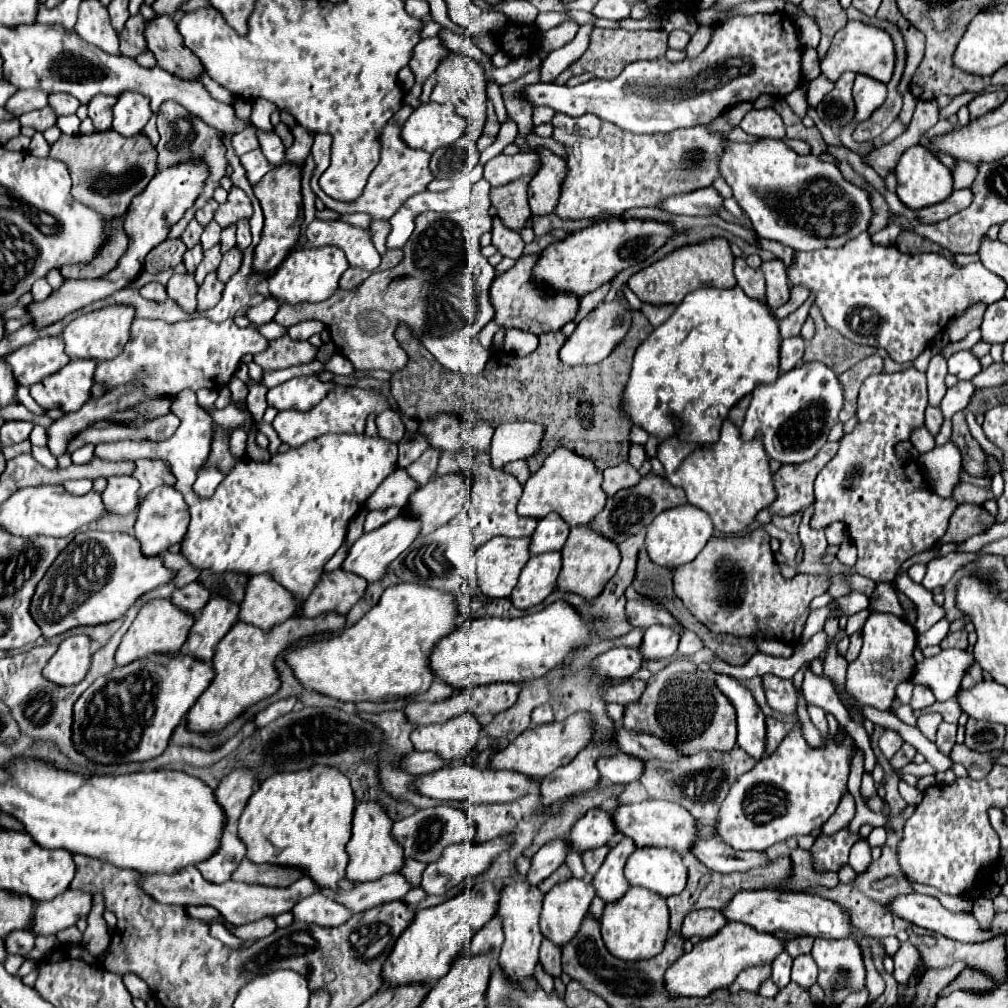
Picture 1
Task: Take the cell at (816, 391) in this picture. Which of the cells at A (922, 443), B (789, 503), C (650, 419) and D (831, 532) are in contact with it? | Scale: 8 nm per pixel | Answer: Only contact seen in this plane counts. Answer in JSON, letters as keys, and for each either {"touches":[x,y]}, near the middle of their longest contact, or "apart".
{"A":"apart","B":{"touches":[805,461]},"C":{"touches":[765,382]},"D":"apart"}

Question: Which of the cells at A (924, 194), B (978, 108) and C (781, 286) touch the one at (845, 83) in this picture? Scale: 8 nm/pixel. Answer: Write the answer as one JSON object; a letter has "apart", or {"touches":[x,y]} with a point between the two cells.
{"A":"apart","B":"apart","C":"apart"}

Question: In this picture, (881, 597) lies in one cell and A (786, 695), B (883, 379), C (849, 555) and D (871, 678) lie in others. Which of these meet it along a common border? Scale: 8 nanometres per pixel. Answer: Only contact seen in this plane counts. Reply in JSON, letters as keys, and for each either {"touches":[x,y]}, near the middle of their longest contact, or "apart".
{"A":"apart","B":{"touches":[885,581]},"C":"apart","D":{"touches":[890,613]}}

